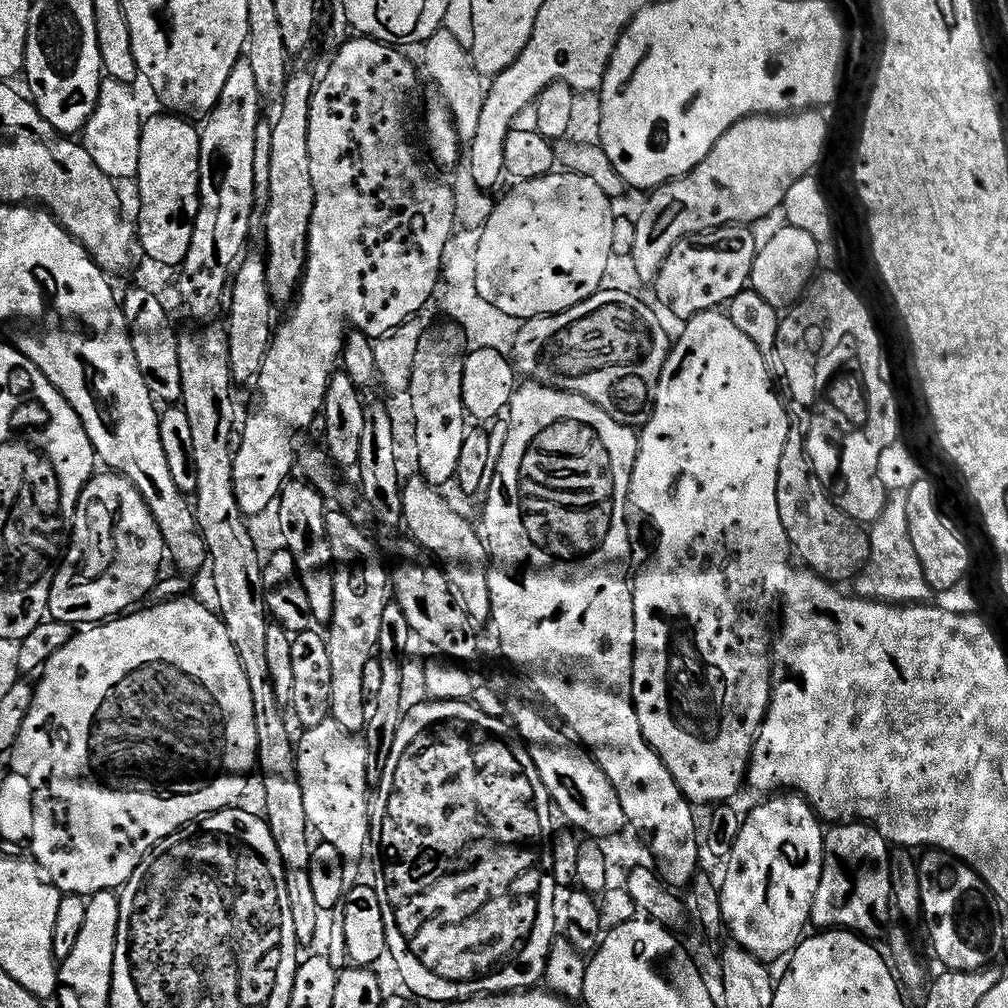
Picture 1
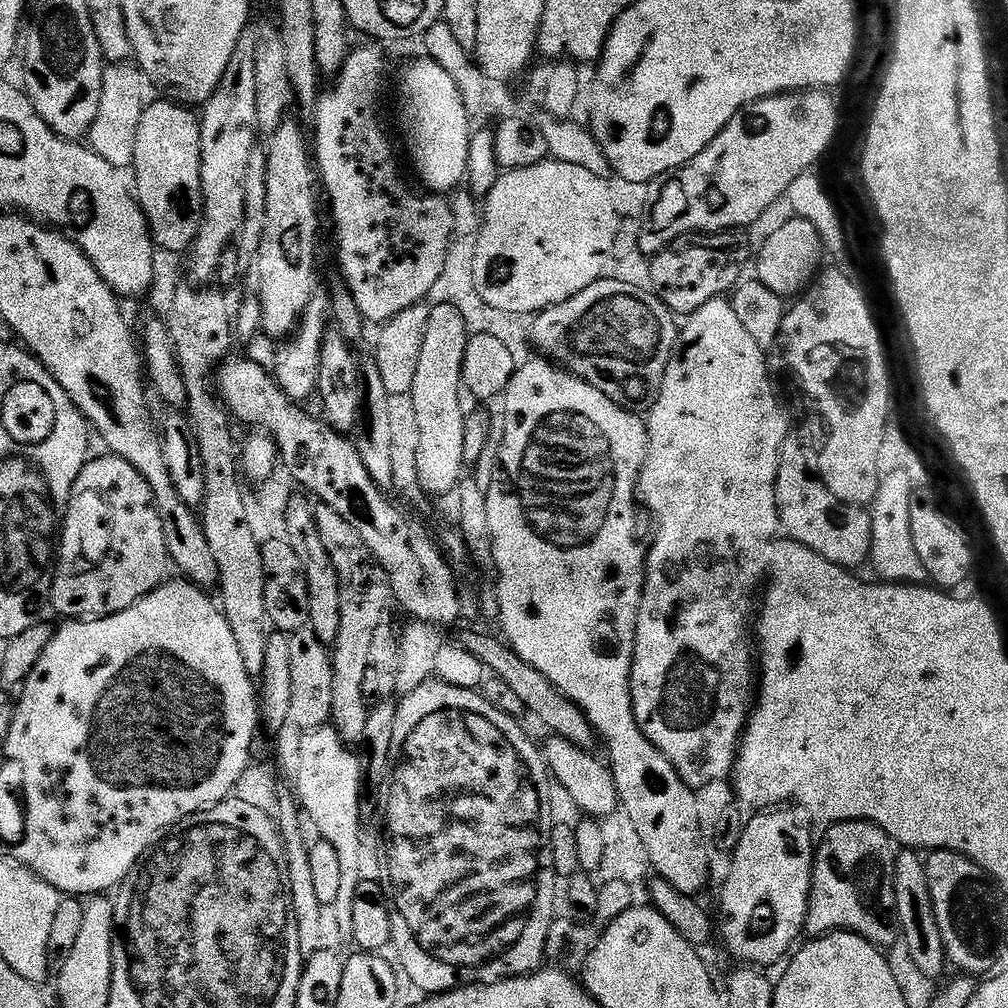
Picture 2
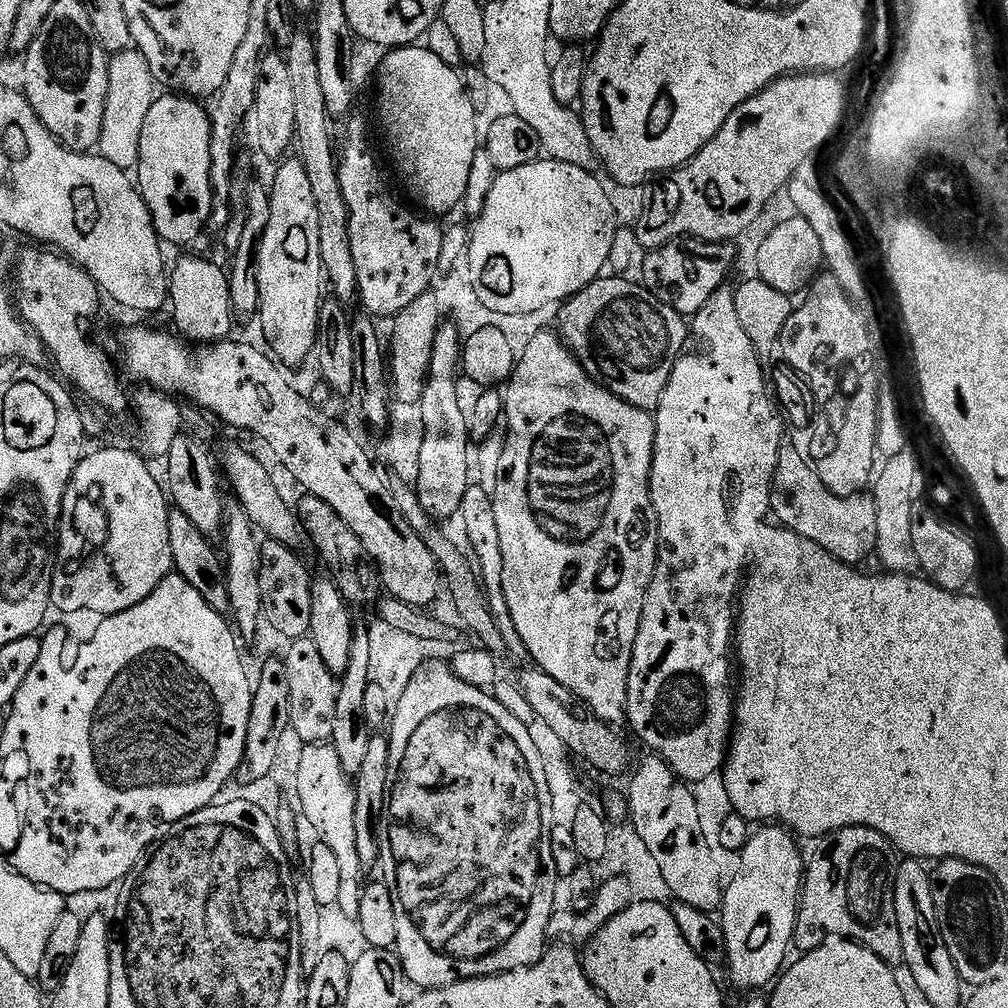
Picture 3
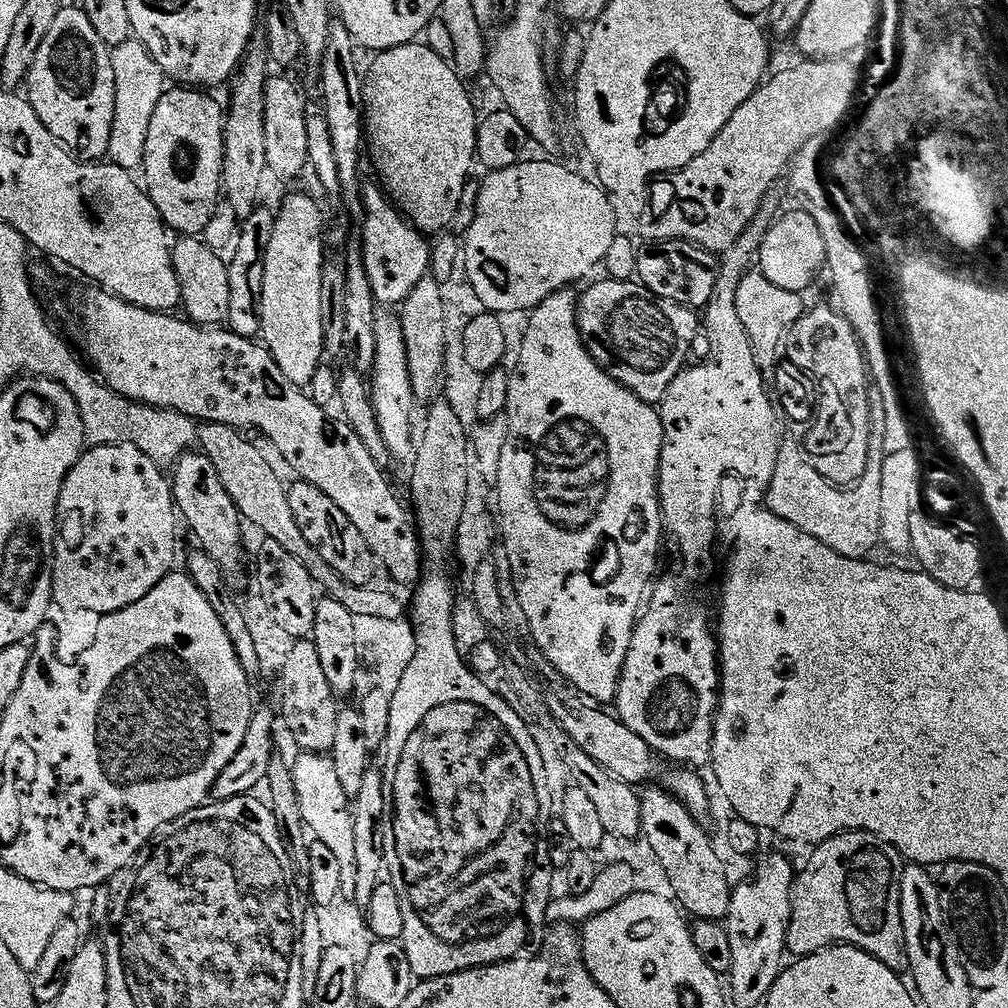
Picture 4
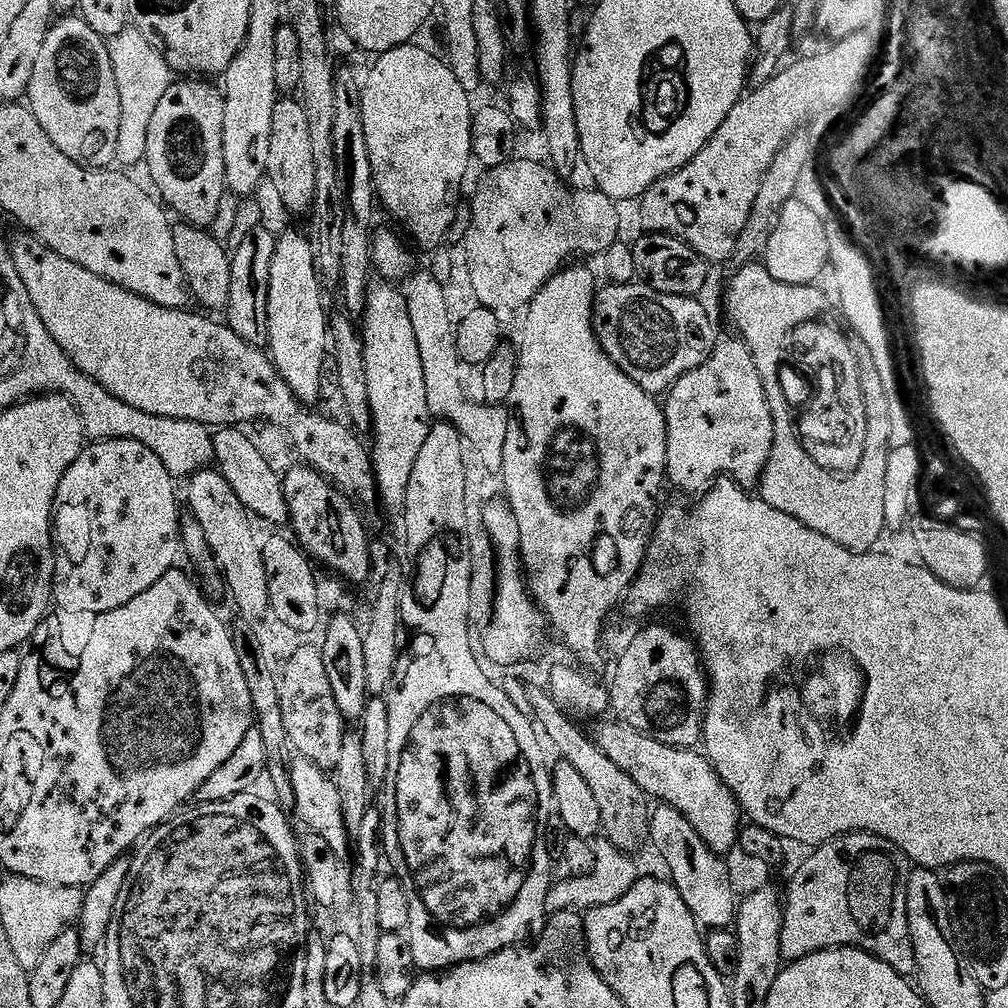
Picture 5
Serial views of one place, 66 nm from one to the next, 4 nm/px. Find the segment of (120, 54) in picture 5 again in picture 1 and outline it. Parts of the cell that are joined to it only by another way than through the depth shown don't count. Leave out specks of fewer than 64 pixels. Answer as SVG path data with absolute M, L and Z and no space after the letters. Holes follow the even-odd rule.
M105 79L100 86L100 100L82 133L84 149L90 154L90 158L94 158L102 174L109 176L113 182L135 181L140 174L142 115L140 116L140 104L132 91L129 85L118 80Z

